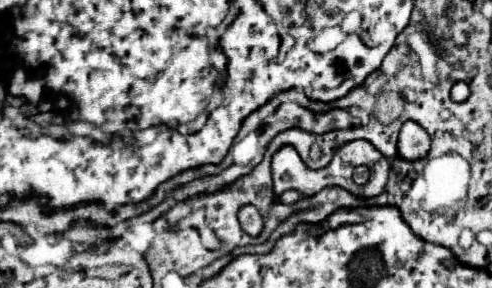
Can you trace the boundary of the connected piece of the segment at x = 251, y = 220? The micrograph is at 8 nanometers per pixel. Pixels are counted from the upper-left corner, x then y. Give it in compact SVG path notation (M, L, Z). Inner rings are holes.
M241 206L239 222L241 222L241 226L245 226L245 232L251 236L257 236L263 228L263 220L261 220L255 206Z

